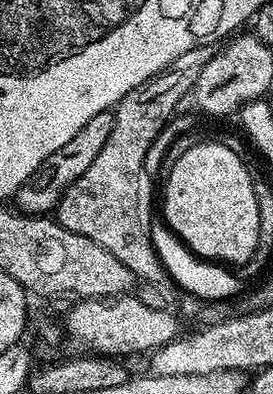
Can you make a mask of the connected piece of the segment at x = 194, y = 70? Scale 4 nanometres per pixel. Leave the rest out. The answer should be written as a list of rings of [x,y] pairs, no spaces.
[[[195,47],[182,53],[170,66],[162,68],[154,77],[142,81],[112,111],[114,129],[98,157],[90,164],[90,169],[82,173],[66,190],[56,204],[54,218],[70,233],[78,233],[94,245],[102,245],[106,253],[118,257],[126,269],[140,283],[153,283],[168,297],[178,291],[178,286],[168,276],[154,243],[149,227],[152,215],[152,185],[154,179],[147,175],[146,152],[163,127],[175,115],[175,106],[181,96],[193,90],[198,81],[198,73],[216,56],[217,48]]]

